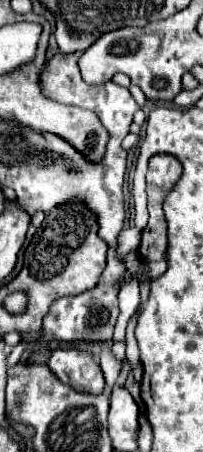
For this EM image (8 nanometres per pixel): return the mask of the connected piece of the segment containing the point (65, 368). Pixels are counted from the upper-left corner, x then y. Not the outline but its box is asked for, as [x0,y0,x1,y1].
[48,350,104,394]

